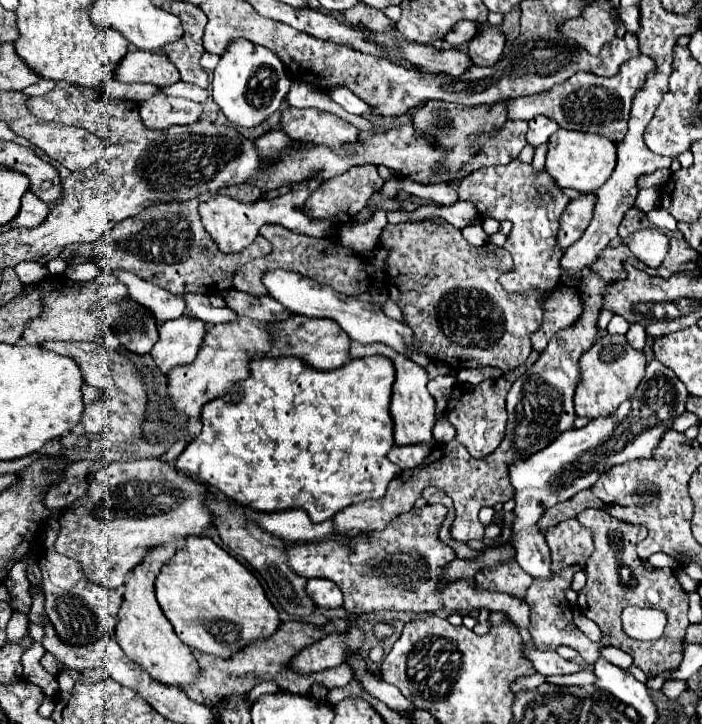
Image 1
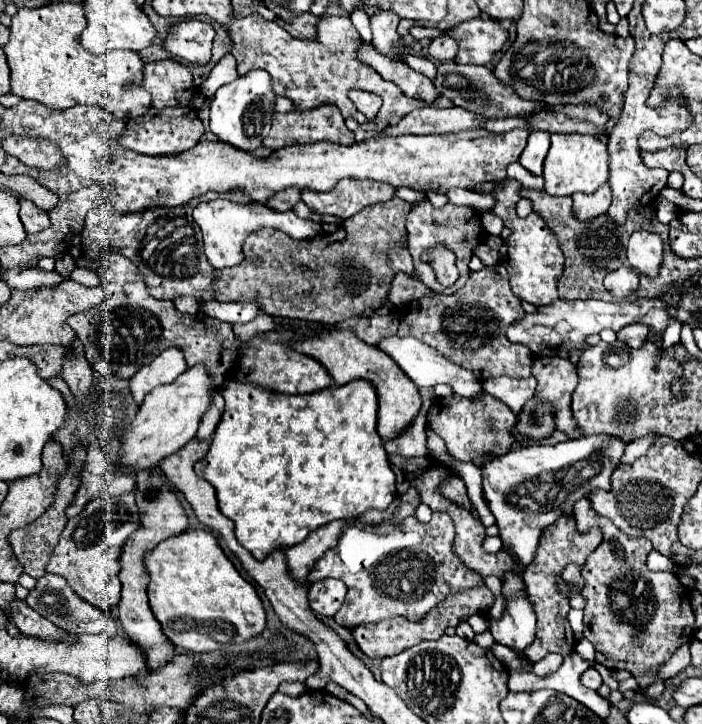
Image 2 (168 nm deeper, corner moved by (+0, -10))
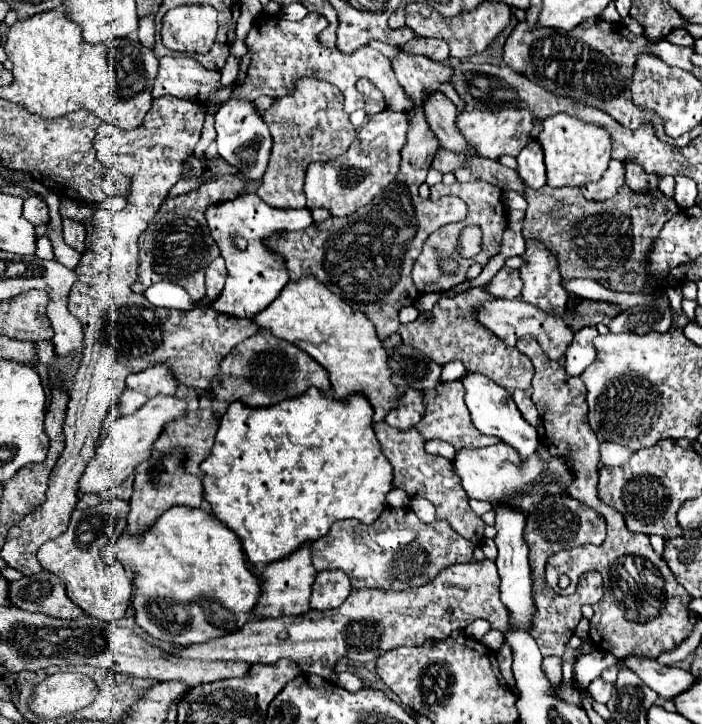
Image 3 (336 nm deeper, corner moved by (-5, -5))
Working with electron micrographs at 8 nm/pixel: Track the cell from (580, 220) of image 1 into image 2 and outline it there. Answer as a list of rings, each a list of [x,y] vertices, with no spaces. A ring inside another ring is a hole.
[[[605,182],[595,194],[573,194],[573,214],[579,220],[591,220],[599,214],[605,214],[611,206],[611,188],[609,182]]]

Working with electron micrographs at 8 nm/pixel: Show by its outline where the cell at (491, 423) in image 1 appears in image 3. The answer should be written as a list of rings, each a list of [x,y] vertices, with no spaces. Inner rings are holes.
[[[460,381],[438,383],[434,389],[424,391],[424,401],[426,401],[426,415],[416,425],[416,429],[426,439],[442,439],[454,445],[454,449],[476,449],[476,447],[488,447],[498,443],[496,437],[486,437],[474,429],[470,421],[470,411],[464,403],[464,387],[460,385]]]

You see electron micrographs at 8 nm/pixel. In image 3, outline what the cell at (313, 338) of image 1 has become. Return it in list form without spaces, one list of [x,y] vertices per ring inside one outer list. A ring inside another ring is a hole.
[[[260,329],[256,335],[236,345],[236,349],[232,349],[222,359],[220,367],[222,371],[216,377],[218,383],[208,389],[208,395],[212,399],[212,411],[216,417],[220,417],[226,405],[232,401],[242,401],[250,407],[266,407],[276,405],[284,399],[298,397],[308,387],[318,387],[324,393],[330,391],[328,371],[320,363],[316,363],[312,357],[308,357],[308,353],[300,351],[296,345],[276,339],[266,329]]]

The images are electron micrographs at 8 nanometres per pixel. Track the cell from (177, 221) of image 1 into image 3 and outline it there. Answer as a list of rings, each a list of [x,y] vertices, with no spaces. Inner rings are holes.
[[[224,175],[216,181],[208,181],[200,185],[196,191],[180,195],[178,207],[170,207],[168,199],[160,205],[156,217],[148,223],[148,229],[140,235],[140,277],[136,281],[136,293],[144,293],[156,281],[170,281],[182,285],[194,301],[202,301],[206,295],[204,287],[204,271],[206,267],[220,255],[218,245],[214,243],[208,223],[204,219],[204,211],[210,203],[236,199],[244,193],[246,181],[236,175]]]

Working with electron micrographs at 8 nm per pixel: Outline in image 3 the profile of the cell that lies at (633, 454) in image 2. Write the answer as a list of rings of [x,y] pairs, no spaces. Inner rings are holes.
[[[600,443],[600,461],[604,465],[612,465],[612,467],[620,467],[624,465],[624,461],[628,461],[628,457],[632,455],[630,449],[624,449],[618,443]]]

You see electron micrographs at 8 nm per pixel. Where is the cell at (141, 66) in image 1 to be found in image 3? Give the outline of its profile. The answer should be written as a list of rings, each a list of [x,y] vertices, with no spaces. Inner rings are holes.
[[[162,57],[154,81],[154,97],[174,95],[190,101],[204,101],[220,85],[220,73],[204,69],[192,57]]]

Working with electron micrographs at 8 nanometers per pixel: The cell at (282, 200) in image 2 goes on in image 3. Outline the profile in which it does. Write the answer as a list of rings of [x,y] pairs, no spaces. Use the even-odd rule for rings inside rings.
[[[304,77],[296,81],[294,93],[276,99],[274,105],[262,113],[262,119],[270,127],[274,145],[268,169],[256,193],[272,207],[306,207],[306,197],[302,191],[306,165],[312,161],[326,163],[332,157],[340,157],[356,137],[356,129],[342,109],[342,93],[334,85]]]

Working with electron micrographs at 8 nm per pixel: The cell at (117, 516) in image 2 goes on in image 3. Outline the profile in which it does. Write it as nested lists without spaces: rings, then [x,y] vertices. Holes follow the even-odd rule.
[[[122,499],[102,501],[100,505],[88,509],[74,509],[66,533],[44,543],[38,551],[40,565],[64,581],[68,597],[72,597],[72,601],[82,607],[90,617],[102,619],[106,623],[116,623],[118,619],[122,619],[132,599],[126,569],[120,563],[106,563],[100,557],[100,549],[104,549],[110,539],[122,535],[122,531],[126,529],[128,513],[130,503]]]

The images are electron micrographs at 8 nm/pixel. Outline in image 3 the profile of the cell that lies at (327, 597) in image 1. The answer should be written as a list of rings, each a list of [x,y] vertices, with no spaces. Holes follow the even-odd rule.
[[[320,571],[312,585],[310,607],[318,611],[336,609],[344,603],[350,591],[350,579],[342,571]]]

